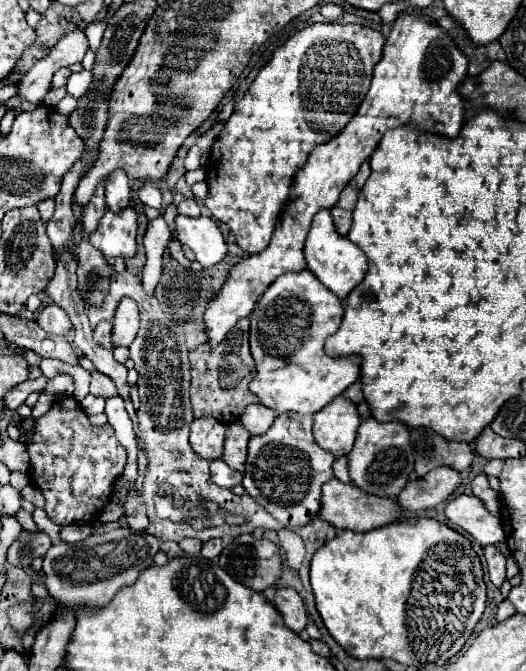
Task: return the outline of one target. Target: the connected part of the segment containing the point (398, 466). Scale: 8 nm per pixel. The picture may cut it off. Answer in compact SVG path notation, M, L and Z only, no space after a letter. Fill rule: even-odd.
M374 416L364 418L358 428L354 448L352 452L348 452L348 464L350 464L352 484L364 488L370 494L398 496L408 482L408 474L414 470L414 456L410 448L408 428L398 420L378 422Z

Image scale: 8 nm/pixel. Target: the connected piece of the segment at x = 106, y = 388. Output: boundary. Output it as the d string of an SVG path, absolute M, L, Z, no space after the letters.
M92 372L92 384L90 384L90 394L94 396L102 396L102 398L110 398L118 394L116 384L112 382L112 378L100 374L100 372Z

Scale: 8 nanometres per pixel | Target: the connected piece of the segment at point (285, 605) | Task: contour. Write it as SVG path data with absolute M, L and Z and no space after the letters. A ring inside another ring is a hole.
M278 588L276 598L272 600L272 604L282 612L284 616L284 624L292 630L292 632L302 632L308 618L306 618L306 608L304 602L300 598L300 594L294 588Z

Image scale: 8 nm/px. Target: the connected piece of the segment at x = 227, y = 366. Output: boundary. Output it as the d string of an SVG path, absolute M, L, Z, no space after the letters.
M238 320L236 326L226 334L218 346L202 342L196 350L190 352L190 370L192 370L192 388L190 402L196 418L212 416L224 424L236 422L248 404L258 404L258 396L250 392L248 384L256 376L254 358L250 354L250 322Z

